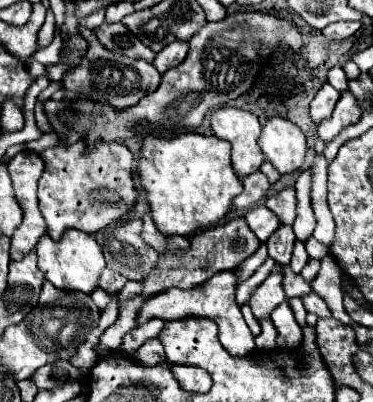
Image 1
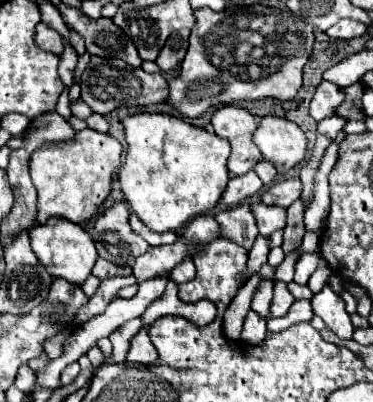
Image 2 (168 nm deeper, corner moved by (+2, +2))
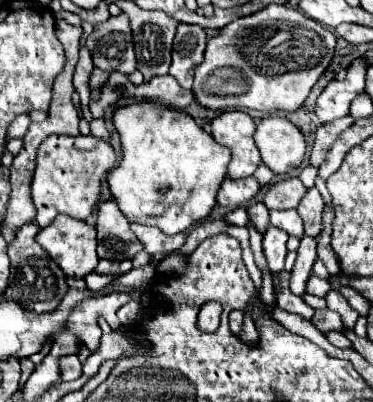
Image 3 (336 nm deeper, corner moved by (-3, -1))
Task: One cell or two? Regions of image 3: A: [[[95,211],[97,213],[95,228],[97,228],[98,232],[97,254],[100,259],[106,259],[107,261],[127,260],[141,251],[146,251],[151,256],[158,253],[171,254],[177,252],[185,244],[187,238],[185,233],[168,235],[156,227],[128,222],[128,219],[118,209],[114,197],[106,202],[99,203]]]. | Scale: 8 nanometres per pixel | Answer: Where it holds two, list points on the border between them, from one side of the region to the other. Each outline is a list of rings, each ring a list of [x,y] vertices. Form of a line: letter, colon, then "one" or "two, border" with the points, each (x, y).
A: two, border (131, 223), (130, 229), (143, 250)

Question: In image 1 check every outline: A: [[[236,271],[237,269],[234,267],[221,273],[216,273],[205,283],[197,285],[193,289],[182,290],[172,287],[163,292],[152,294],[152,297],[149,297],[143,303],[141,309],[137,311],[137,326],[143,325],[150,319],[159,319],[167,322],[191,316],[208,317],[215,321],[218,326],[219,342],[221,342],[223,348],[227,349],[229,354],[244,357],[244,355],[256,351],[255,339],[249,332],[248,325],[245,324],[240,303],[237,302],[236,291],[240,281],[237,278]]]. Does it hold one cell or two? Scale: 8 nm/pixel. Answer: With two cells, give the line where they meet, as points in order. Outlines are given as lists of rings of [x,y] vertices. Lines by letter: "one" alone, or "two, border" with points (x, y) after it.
A: one

